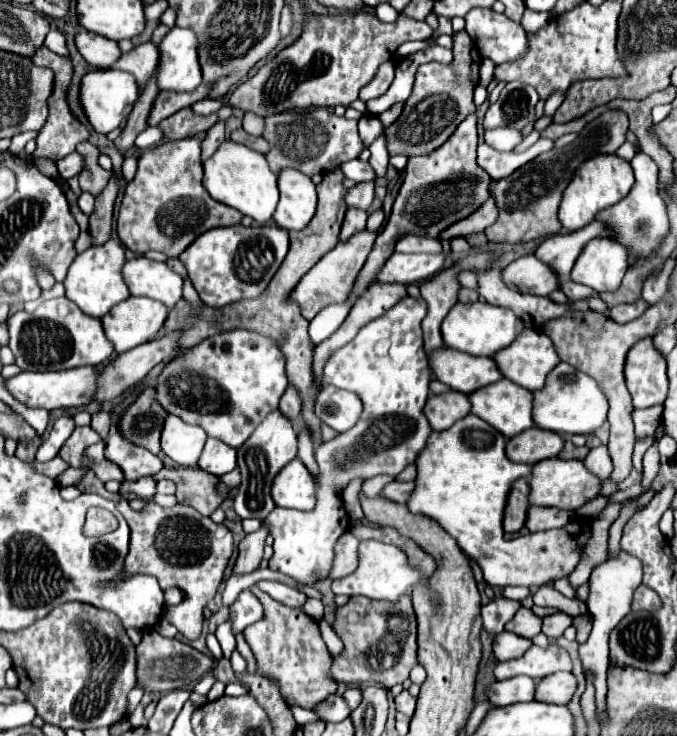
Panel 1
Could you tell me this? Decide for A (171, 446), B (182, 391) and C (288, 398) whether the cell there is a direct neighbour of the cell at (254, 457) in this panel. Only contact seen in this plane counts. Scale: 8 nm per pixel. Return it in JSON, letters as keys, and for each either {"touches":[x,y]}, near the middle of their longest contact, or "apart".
{"A":"apart","B":{"touches":[257,426]},"C":{"touches":[285,416]}}

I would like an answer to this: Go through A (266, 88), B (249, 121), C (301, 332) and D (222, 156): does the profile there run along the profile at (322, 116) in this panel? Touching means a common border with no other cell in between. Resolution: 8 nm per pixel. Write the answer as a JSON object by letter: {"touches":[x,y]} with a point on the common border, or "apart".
{"A":{"touches":[297,109]},"B":{"touches":[264,126]},"C":{"touches":[331,170]},"D":{"touches":[269,165]}}

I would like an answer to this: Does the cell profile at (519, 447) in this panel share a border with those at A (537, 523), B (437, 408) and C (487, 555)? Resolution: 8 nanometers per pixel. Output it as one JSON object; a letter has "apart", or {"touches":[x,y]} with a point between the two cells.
{"A":"apart","B":"apart","C":{"touches":[511,459]}}

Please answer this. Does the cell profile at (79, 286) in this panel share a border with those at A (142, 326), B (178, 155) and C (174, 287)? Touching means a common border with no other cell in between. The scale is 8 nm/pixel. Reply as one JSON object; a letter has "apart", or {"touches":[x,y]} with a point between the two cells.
{"A":{"touches":[115,305]},"B":{"touches":[123,245]},"C":{"touches":[124,276]}}

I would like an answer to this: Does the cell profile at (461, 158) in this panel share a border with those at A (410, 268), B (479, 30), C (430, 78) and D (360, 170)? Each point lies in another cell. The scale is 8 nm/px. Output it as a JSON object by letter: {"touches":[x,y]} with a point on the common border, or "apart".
{"A":{"touches":[382,264]},"B":"apart","C":{"touches":[446,140]},"D":"apart"}

